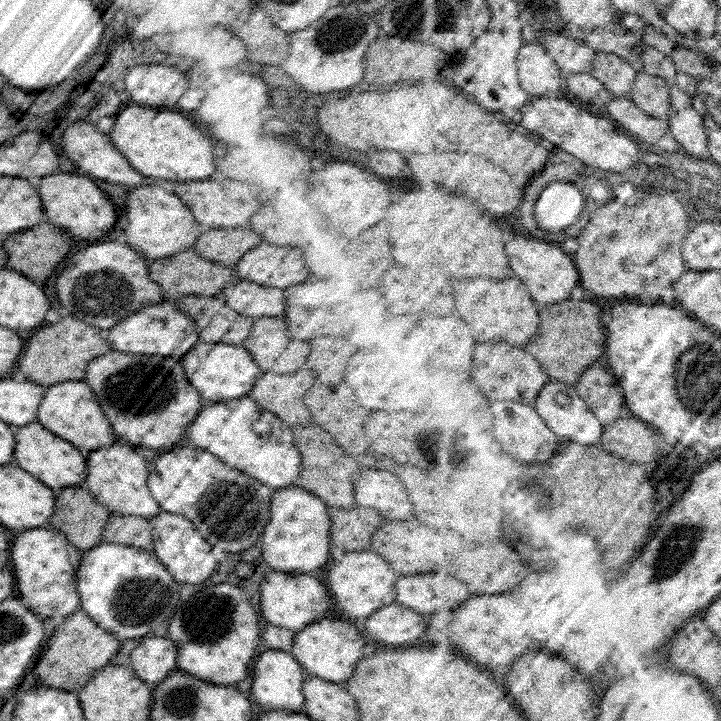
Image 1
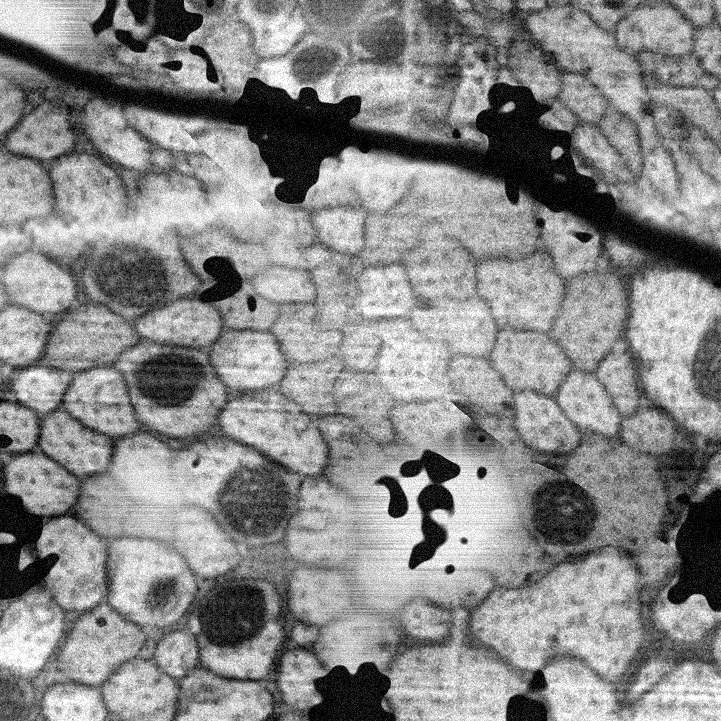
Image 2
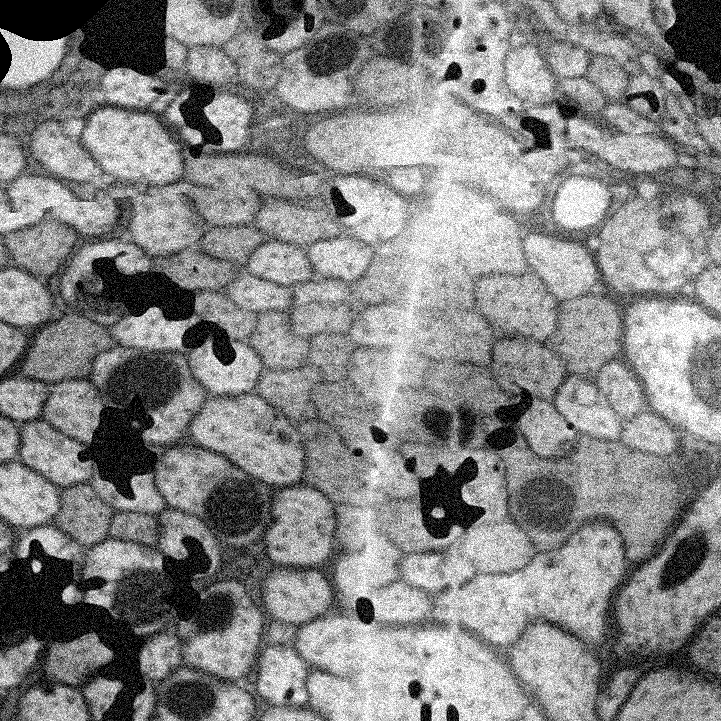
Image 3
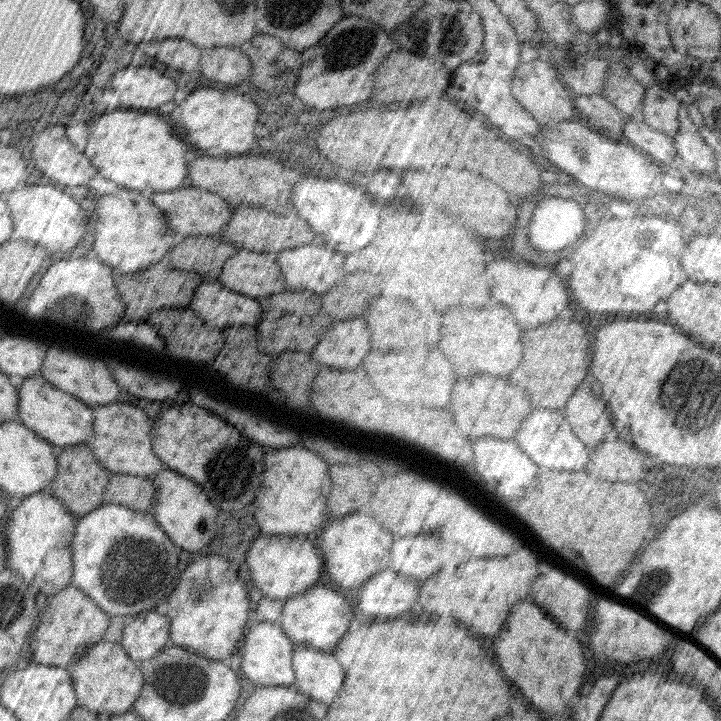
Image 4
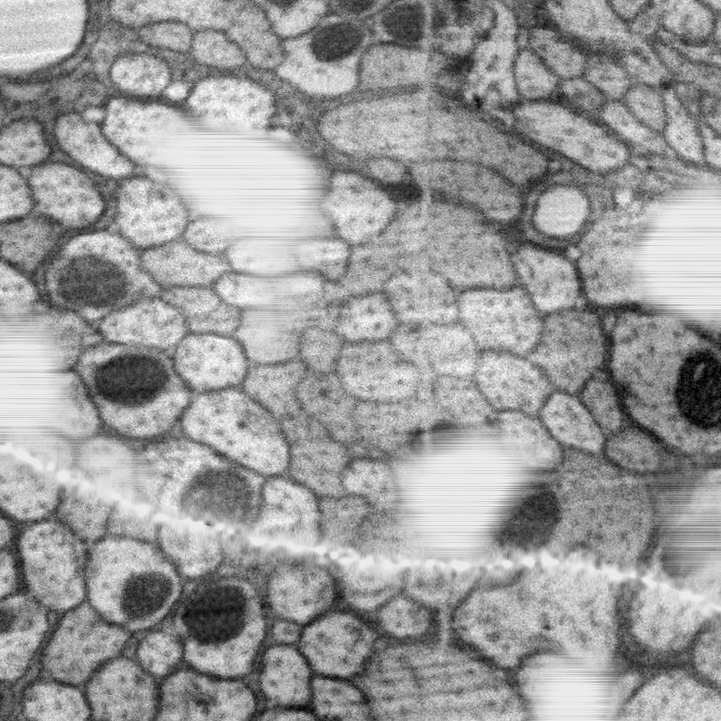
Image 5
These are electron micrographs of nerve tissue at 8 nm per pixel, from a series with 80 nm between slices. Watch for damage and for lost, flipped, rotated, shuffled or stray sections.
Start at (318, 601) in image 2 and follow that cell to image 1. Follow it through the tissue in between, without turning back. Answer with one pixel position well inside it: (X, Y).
(292, 600)

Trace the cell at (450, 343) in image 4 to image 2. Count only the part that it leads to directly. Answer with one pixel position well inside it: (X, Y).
(522, 292)

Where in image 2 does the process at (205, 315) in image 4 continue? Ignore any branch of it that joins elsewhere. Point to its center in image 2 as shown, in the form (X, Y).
(278, 286)

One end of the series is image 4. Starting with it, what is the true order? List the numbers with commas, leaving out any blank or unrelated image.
4, 3, 1, 5, 2

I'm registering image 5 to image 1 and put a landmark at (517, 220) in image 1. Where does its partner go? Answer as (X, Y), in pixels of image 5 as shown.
(516, 227)

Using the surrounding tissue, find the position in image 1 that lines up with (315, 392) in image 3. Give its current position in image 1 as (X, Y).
(306, 394)

